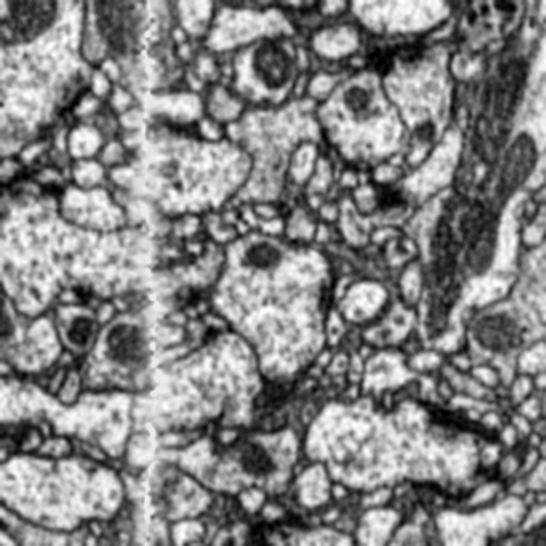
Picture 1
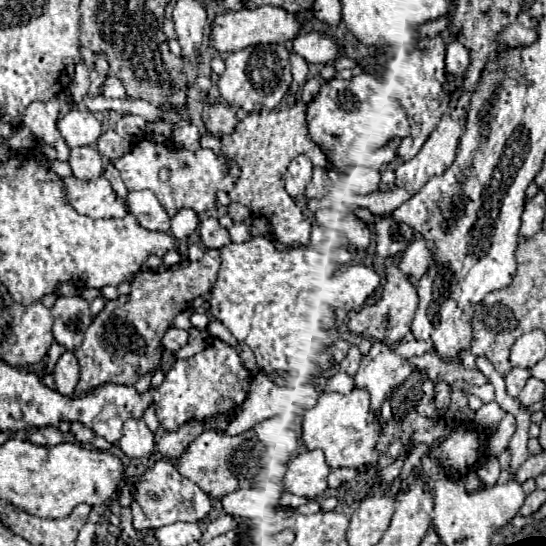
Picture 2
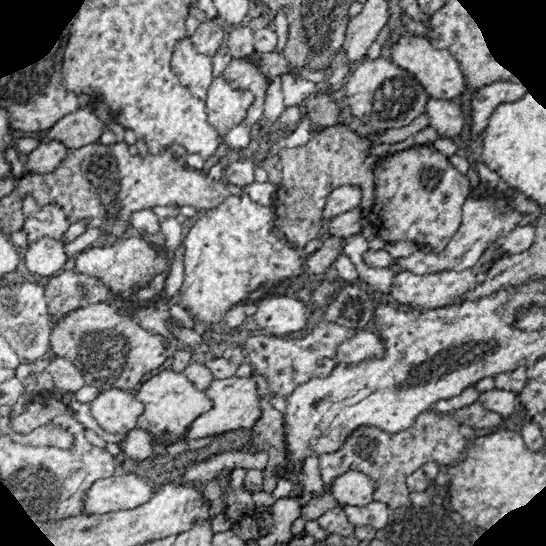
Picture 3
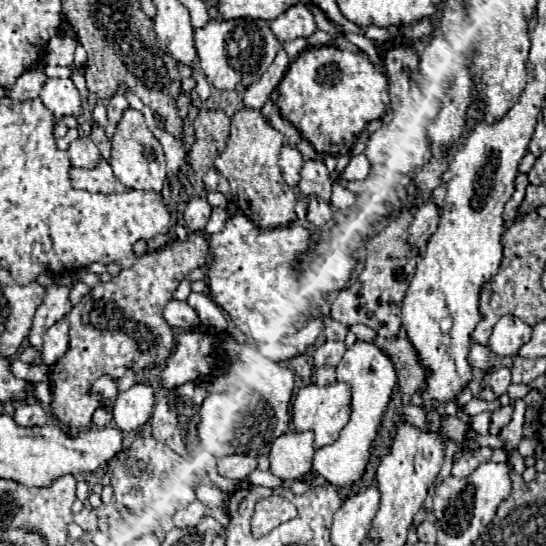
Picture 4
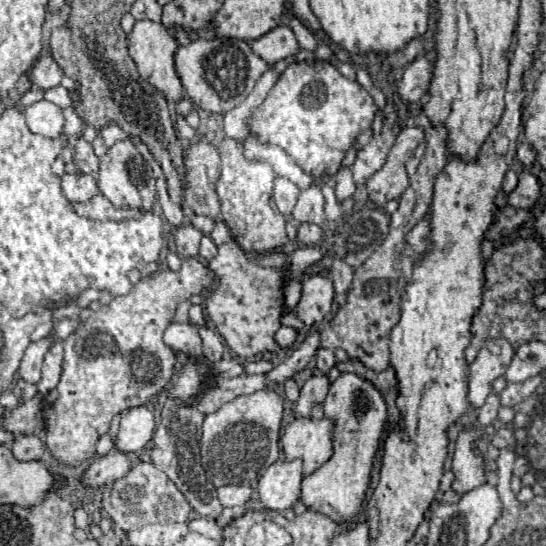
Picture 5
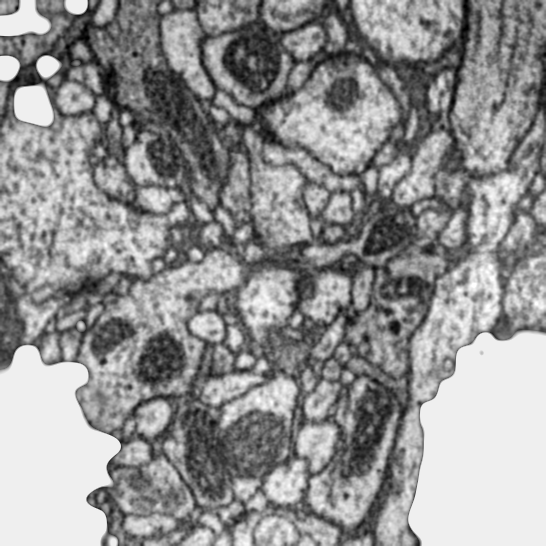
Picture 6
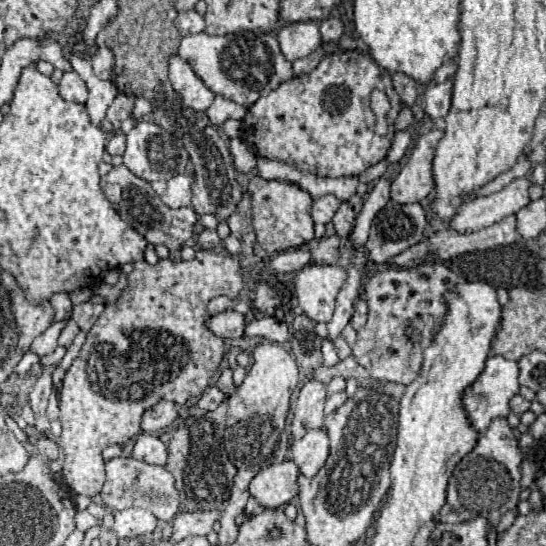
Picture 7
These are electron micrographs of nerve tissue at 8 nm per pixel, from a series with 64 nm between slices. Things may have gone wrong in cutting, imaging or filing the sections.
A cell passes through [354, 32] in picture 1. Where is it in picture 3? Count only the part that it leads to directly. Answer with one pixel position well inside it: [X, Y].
[445, 116]

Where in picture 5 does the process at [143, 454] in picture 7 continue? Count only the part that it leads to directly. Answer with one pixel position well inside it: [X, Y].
[115, 466]

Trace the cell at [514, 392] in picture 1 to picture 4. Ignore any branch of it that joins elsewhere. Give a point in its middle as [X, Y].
[501, 378]

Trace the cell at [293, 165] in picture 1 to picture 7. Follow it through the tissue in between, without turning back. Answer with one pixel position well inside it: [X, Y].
[324, 208]

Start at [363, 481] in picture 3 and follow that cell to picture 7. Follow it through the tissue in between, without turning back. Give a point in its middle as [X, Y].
[489, 396]

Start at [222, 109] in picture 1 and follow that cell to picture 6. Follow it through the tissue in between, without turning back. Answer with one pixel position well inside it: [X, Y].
[236, 195]

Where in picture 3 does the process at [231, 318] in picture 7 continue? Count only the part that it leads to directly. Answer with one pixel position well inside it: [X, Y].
[145, 223]

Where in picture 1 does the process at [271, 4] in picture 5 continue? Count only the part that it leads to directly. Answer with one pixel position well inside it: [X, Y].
[233, 27]

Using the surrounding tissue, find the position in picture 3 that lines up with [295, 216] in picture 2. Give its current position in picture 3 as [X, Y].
[312, 220]

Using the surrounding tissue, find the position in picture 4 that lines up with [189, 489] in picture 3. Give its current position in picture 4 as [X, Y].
[403, 454]

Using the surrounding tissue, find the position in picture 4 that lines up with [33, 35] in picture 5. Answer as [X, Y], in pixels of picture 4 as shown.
[49, 6]

